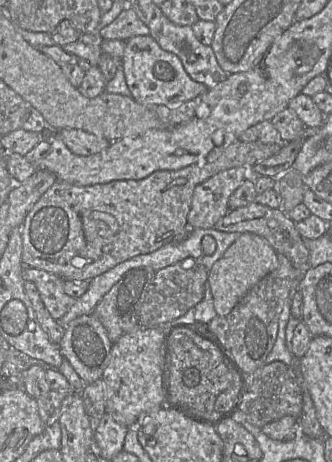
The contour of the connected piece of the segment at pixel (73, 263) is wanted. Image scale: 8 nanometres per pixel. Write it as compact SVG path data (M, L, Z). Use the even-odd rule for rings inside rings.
M237 140L224 148L220 156L213 162L196 163L180 170L159 170L141 180L119 180L89 186L77 186L57 181L34 204L21 226L24 268L44 270L63 280L90 281L126 260L154 252L162 246L176 241L177 236L185 232L194 188L198 184L224 170L235 167L250 168L255 163L276 154L282 146L282 142L263 144ZM101 212L110 214L116 219L119 226L116 235L111 233L105 219L95 215L95 213Z

